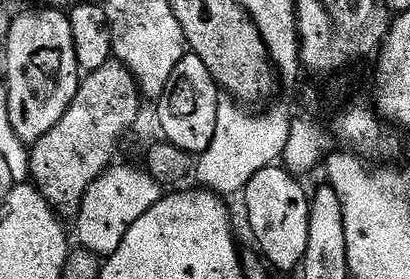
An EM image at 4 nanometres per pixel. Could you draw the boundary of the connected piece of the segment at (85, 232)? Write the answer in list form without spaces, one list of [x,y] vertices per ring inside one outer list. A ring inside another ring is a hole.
[[[120,166],[108,168],[92,182],[91,188],[84,194],[81,210],[75,219],[78,243],[100,258],[114,254],[130,231],[132,224],[150,210],[163,197],[163,187],[140,167]]]

